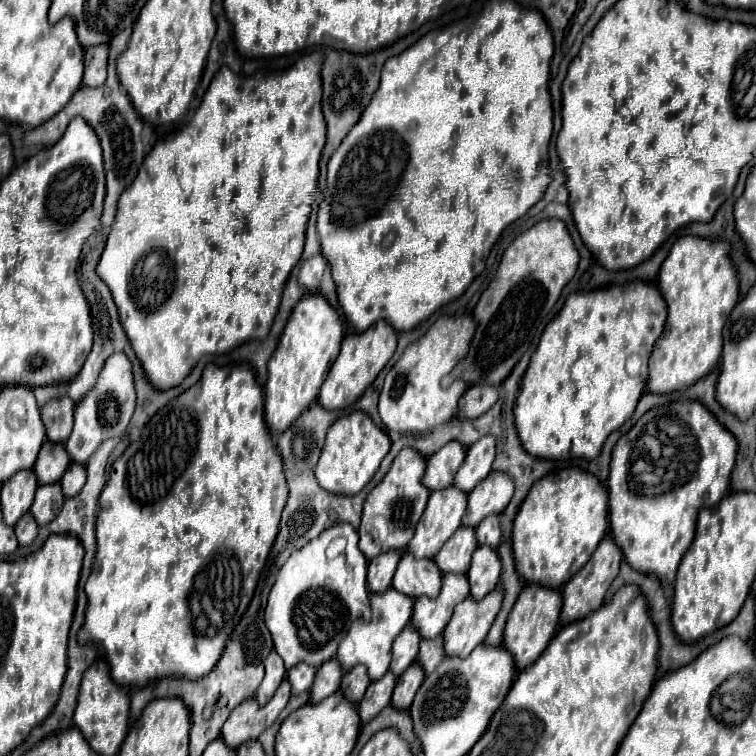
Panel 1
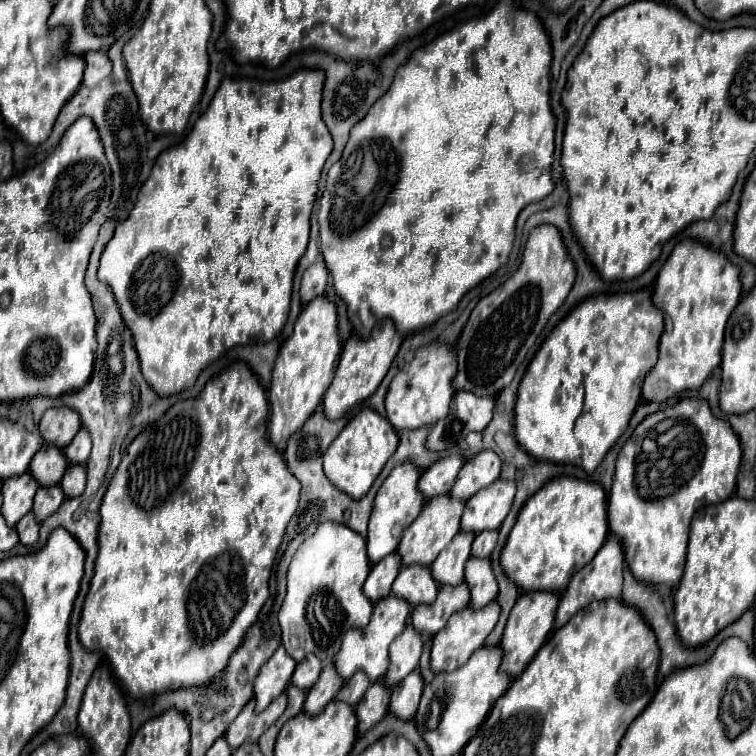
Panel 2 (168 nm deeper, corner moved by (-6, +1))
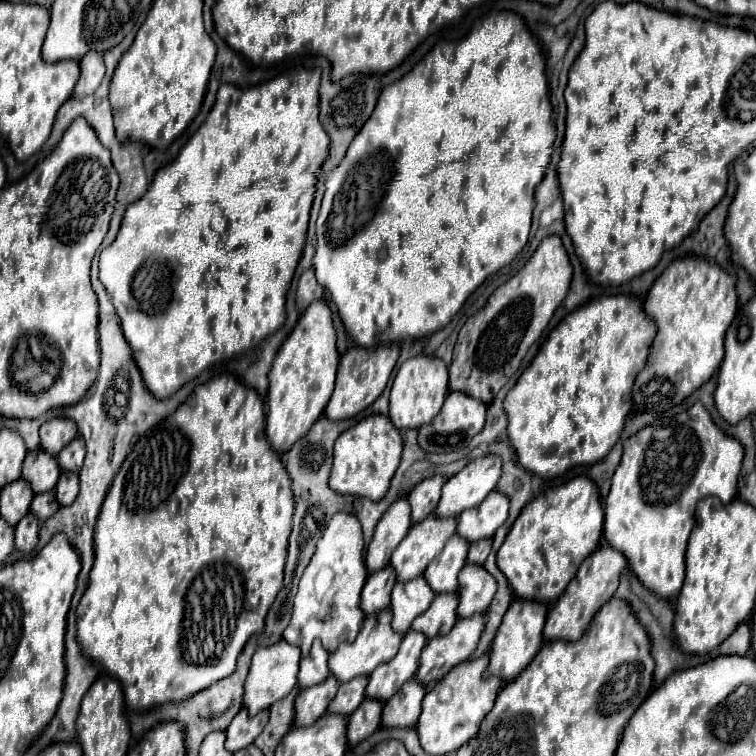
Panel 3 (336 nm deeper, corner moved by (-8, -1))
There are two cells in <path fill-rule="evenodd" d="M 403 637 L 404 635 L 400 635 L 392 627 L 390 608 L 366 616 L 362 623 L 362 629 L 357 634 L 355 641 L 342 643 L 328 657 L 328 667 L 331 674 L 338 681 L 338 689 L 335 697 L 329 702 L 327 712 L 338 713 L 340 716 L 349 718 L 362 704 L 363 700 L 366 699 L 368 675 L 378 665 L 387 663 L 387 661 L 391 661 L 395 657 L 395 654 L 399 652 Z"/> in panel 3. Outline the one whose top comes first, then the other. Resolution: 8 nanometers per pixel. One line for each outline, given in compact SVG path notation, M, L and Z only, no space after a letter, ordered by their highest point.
M390 608L366 616L355 641L344 642L339 645L335 652L330 653L328 657L329 670L337 679L338 684L351 681L357 676L368 676L378 665L387 663L387 661L391 661L395 657L395 654L399 652L403 637L404 635L400 635L392 627Z
M357 676L351 681L338 684L335 697L329 702L327 712L349 718L366 699L368 676Z

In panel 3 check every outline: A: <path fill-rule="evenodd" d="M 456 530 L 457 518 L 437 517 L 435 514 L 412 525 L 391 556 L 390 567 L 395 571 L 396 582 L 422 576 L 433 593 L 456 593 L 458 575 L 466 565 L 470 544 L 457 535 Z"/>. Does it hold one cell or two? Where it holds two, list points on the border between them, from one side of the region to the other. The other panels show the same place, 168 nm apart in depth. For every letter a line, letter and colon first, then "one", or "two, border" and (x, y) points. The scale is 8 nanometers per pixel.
A: two, border (455, 534), (449, 538), (436, 557), (424, 568), (422, 576)

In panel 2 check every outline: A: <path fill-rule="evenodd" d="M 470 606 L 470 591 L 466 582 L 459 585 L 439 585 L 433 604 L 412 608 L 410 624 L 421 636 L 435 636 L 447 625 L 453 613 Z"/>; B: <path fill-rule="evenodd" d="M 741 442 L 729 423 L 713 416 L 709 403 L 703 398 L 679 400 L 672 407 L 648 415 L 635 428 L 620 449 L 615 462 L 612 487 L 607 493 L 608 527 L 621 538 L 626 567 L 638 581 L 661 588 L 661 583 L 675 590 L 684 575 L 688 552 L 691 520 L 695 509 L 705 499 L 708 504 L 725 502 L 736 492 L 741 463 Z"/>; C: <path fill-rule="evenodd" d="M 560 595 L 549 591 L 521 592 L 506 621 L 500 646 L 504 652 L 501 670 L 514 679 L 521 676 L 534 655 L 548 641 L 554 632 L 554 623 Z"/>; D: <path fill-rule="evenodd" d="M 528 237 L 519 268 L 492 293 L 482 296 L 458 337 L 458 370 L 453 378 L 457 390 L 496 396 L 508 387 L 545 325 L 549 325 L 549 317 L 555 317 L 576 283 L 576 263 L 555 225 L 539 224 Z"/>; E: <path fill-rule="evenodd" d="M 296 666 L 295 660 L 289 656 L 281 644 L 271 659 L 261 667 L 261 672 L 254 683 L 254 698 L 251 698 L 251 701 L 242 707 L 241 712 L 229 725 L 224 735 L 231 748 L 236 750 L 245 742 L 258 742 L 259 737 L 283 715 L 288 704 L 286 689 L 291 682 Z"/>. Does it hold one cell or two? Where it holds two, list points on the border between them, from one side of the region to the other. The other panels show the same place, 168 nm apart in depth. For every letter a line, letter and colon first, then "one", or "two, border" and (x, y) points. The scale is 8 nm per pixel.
A: one
B: one
C: one
D: one
E: two, border (285, 692), (281, 692), (263, 710), (259, 711), (255, 709), (254, 698)

